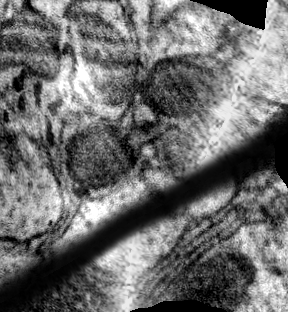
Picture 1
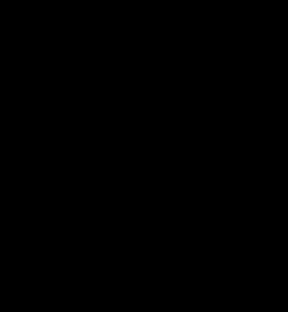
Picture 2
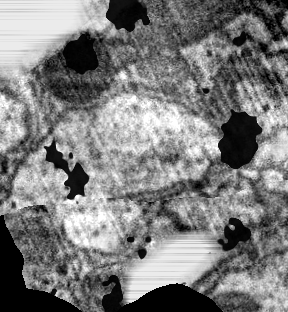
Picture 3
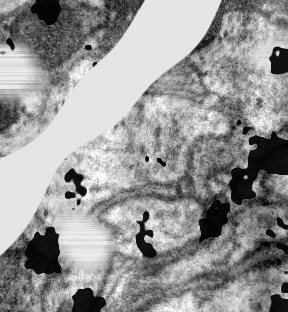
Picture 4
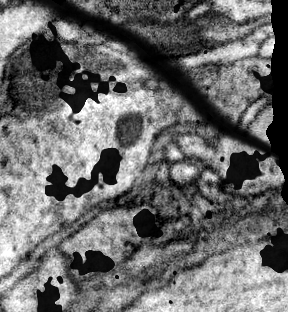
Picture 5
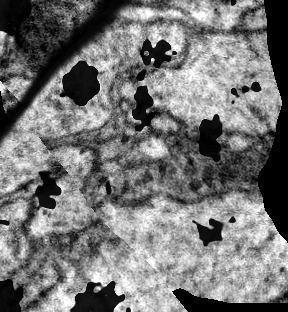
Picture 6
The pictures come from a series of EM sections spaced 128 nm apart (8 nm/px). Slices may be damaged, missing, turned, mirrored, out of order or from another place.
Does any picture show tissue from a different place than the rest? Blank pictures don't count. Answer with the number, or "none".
none

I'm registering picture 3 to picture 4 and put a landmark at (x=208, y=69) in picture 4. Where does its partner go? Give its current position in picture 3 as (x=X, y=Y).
(x=193, y=63)

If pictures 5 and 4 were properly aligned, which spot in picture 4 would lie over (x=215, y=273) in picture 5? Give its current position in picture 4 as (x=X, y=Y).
(x=233, y=280)

